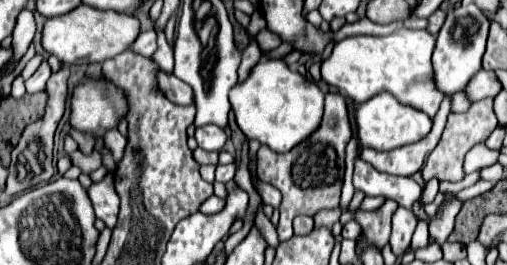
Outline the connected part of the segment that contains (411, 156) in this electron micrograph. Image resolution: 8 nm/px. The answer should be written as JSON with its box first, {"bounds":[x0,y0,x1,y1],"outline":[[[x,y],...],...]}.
{"bounds":[361,95,451,177],"outline":[[[451,95],[445,97],[441,109],[437,111],[437,115],[433,119],[433,129],[431,129],[431,133],[425,139],[421,139],[417,143],[411,143],[407,147],[399,147],[395,151],[363,149],[361,151],[361,159],[371,163],[381,173],[405,175],[405,177],[415,175],[417,171],[421,171],[421,167],[425,163],[425,157],[435,149],[435,145],[437,145],[437,141],[441,137],[441,131],[445,127],[449,109],[451,109]]]}

